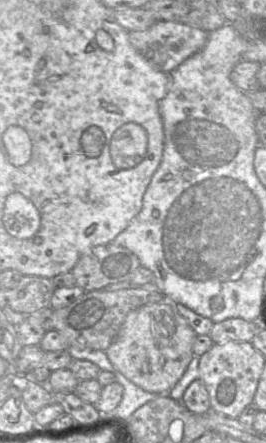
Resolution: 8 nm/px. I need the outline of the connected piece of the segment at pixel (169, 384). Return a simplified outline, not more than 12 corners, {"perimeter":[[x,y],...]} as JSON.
{"perimeter":[[167,300],[132,310],[105,351],[159,395],[195,356],[197,334]]}

